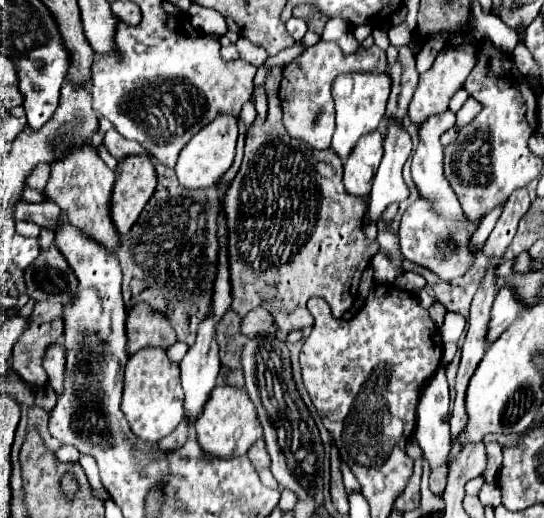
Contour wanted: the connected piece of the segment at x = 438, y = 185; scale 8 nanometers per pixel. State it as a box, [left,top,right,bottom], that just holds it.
[412,112,466,222]

